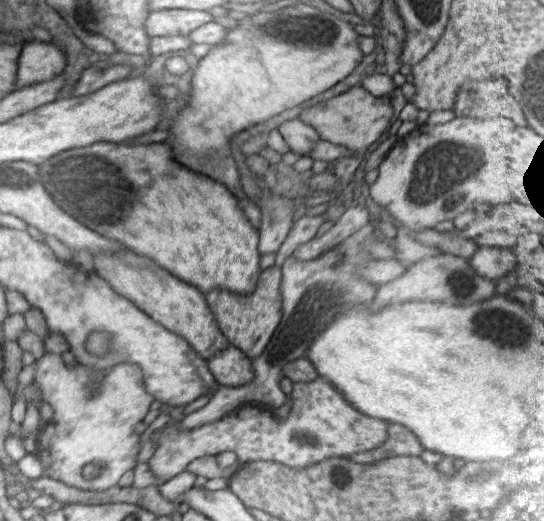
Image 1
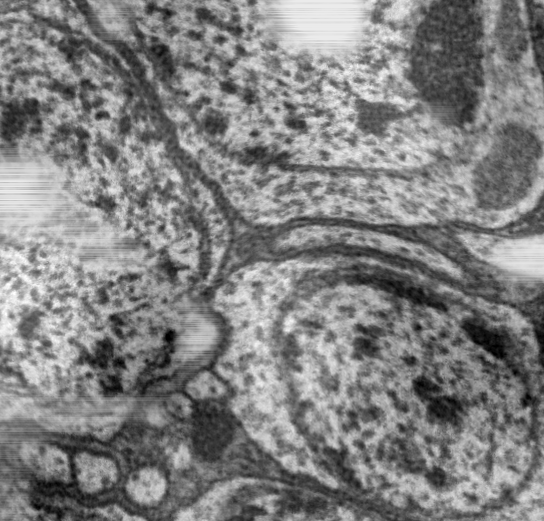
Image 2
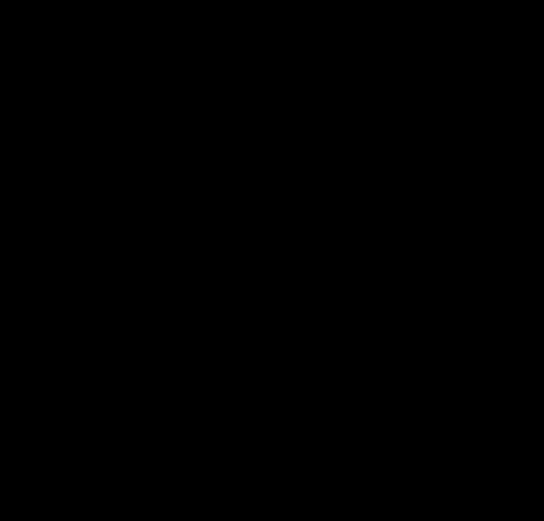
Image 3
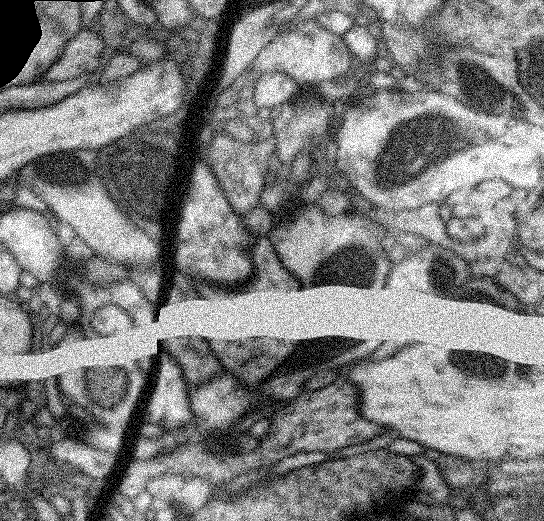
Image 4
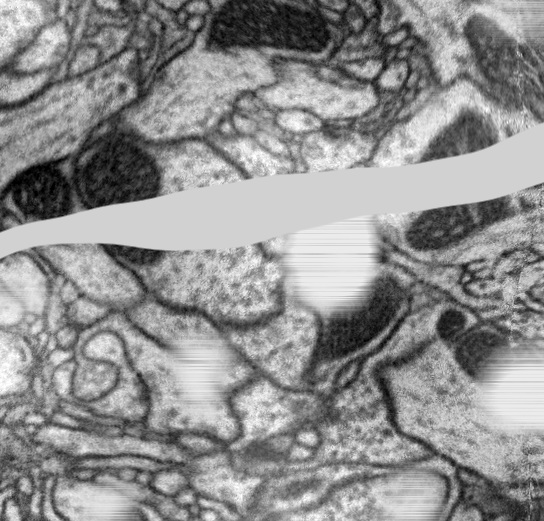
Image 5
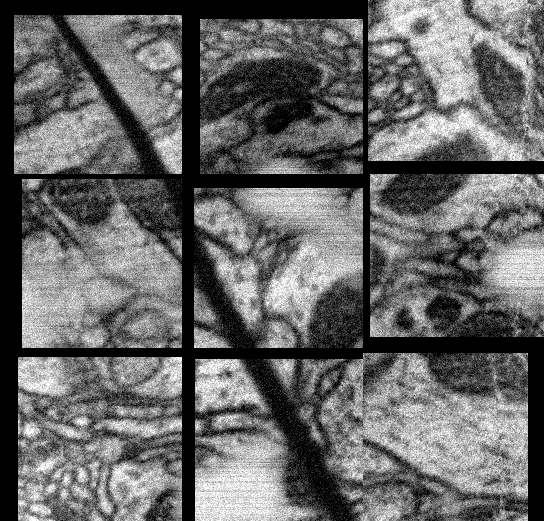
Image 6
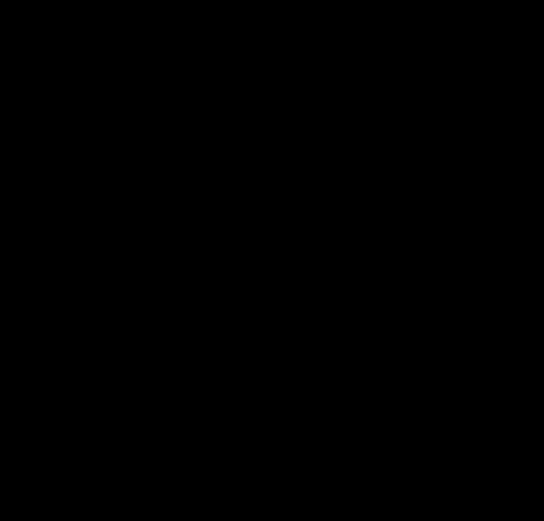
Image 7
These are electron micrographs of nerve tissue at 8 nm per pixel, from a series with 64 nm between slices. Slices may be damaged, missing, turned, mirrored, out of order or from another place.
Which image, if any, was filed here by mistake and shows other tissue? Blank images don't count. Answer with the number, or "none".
2

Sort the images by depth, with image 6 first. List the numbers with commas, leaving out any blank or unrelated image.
6, 5, 4, 1

